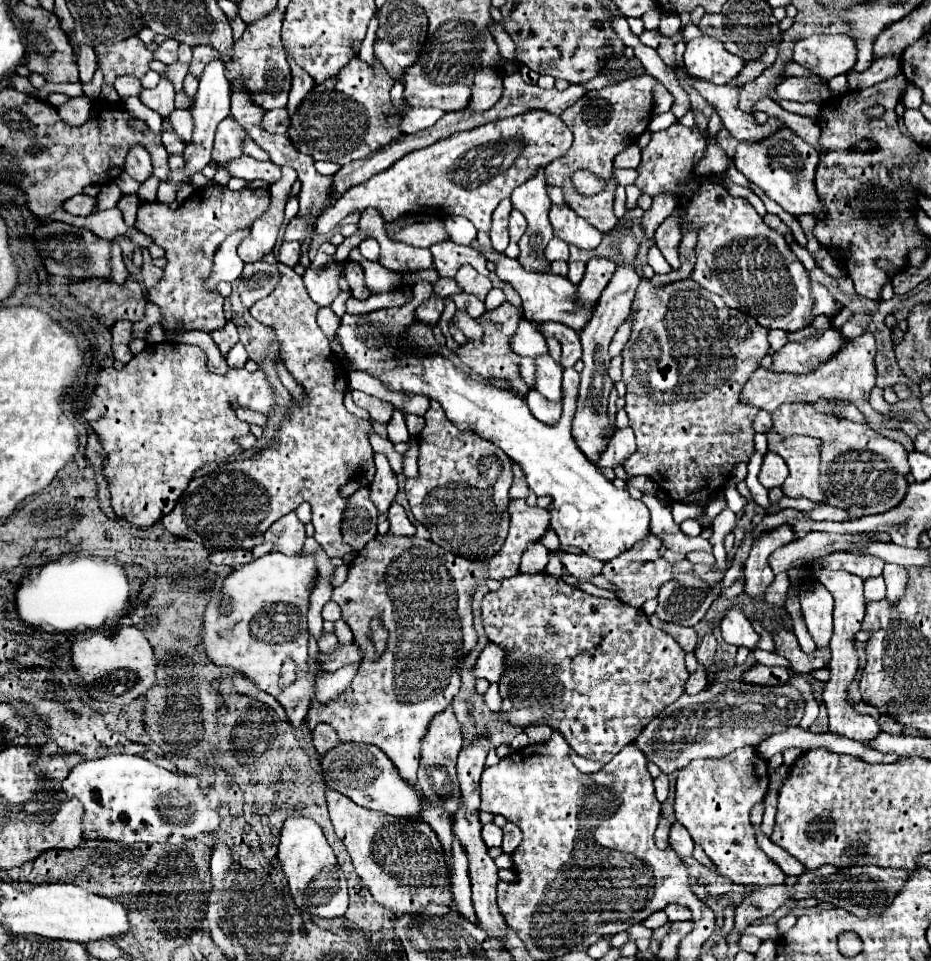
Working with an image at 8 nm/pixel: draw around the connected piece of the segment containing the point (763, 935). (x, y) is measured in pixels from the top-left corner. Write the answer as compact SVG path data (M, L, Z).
M750 924L744 934L754 934L754 936L758 936L760 940L770 940L770 938L772 938L772 940L778 940L778 938L780 938L774 924Z

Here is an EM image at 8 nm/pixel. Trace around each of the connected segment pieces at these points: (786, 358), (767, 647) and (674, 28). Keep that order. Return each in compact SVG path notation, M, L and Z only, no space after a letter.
M830 328L822 336L808 336L798 342L784 344L778 352L774 352L774 364L770 370L774 372L792 372L806 374L836 356L848 338L844 338L838 330Z
M751 620L753 628L760 634L760 641L758 643L758 648L765 651L774 651L774 642L772 640L771 634L755 620Z
M662 14L662 20L660 20L660 34L662 36L676 36L680 30L680 20L674 20L674 14Z

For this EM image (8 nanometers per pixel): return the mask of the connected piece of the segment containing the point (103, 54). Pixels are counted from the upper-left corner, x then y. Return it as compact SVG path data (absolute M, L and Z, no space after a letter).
M126 38L112 46L96 46L98 70L104 74L104 84L114 86L120 76L136 76L142 78L150 70L150 62L154 60L154 52L146 48L140 38Z

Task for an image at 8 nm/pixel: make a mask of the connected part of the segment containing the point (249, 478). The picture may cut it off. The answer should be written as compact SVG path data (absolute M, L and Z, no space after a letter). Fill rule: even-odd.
M280 262L278 270L282 274L280 284L270 296L258 300L252 308L274 308L282 360L288 372L304 386L308 400L304 404L296 402L292 414L282 420L278 442L274 440L272 446L248 460L234 460L206 476L194 478L176 508L162 518L162 524L170 534L194 540L208 550L220 548L210 554L214 564L248 564L252 560L252 550L242 548L262 544L262 536L270 524L274 524L280 516L286 516L290 510L296 510L302 502L312 504L314 530L318 532L318 544L326 550L326 554L330 558L344 558L352 552L352 548L344 542L340 528L348 504L348 498L344 498L340 490L348 482L360 480L364 462L372 458L372 424L370 420L356 418L342 404L348 388L348 372L340 358L330 350L328 338L316 324L320 306L310 300L302 276Z

